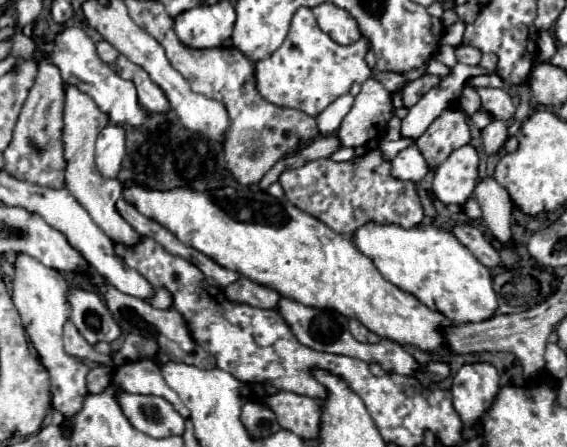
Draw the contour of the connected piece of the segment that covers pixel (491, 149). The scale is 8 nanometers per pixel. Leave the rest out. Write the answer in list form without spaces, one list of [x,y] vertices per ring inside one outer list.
[[[493,120],[489,126],[485,126],[481,130],[481,138],[483,138],[483,146],[487,154],[495,154],[501,150],[503,142],[507,140],[507,124],[503,120]]]

